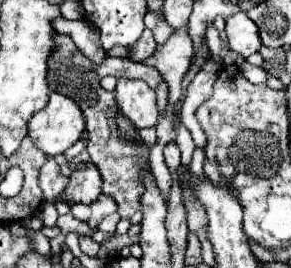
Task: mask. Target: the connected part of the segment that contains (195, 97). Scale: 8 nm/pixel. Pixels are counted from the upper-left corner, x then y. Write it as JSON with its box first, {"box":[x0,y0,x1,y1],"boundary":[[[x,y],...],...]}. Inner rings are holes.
{"box":[181,60,221,148],"boundary":[[[207,60],[207,64],[197,72],[193,82],[189,84],[187,98],[185,98],[183,108],[181,108],[181,122],[191,132],[193,140],[199,148],[205,146],[207,138],[205,138],[205,132],[199,126],[197,118],[195,118],[195,110],[201,102],[205,102],[213,94],[213,84],[215,84],[215,78],[217,78],[219,70],[221,70],[221,64],[217,64],[215,60]]]}

